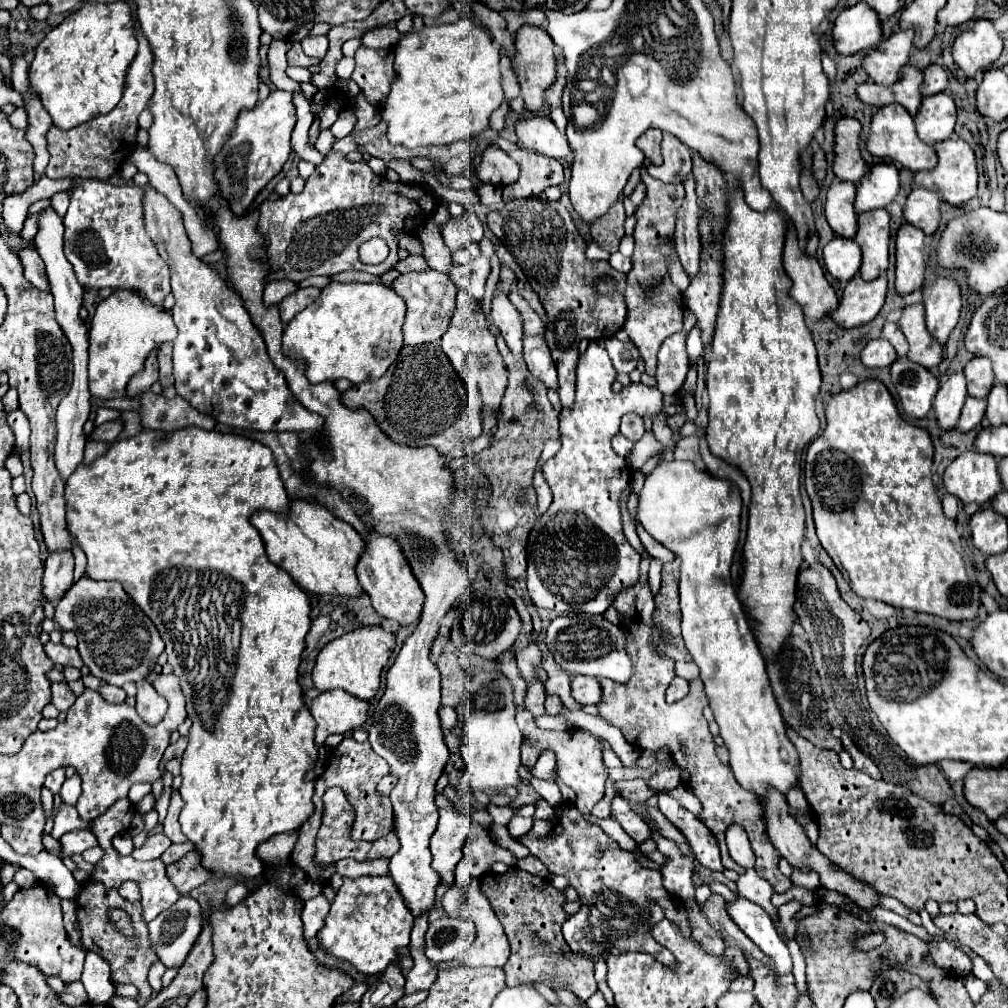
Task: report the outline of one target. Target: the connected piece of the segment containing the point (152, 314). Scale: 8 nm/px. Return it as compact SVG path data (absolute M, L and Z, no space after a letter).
M115 291L103 299L93 315L89 333L89 389L93 397L115 399L125 397L129 379L143 369L143 363L153 347L159 347L177 337L177 327L169 311L151 305L133 291Z

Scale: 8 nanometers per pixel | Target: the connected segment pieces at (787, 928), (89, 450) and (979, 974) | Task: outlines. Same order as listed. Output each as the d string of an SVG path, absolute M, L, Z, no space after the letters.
M791 901L791 903L785 903L785 905L781 905L779 907L779 917L782 922L783 929L783 941L793 941L793 937L795 937L795 915L797 915L797 911L802 909L803 905L797 901Z
M95 441L87 443L87 447L85 447L85 463L95 461L95 457L101 457L107 449L109 449L109 443L95 443Z
M967 951L967 955L971 955L971 961L973 961L973 975L975 975L977 979L981 979L981 981L985 981L985 983L995 981L995 975L989 971L987 963L985 963L979 955L975 955L975 953L971 953L971 951Z

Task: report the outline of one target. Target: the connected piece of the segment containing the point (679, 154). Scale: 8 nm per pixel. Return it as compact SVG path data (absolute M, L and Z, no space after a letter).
M663 133L663 165L649 167L649 175L663 183L683 183L691 173L691 149L677 137Z

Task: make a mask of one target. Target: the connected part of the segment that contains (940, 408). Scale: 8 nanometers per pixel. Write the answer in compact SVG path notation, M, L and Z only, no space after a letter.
M953 373L941 383L941 387L935 395L933 411L937 415L937 423L943 431L949 431L957 425L965 397L967 397L967 389L965 389L963 373Z

